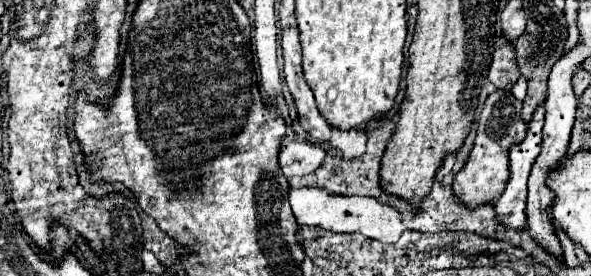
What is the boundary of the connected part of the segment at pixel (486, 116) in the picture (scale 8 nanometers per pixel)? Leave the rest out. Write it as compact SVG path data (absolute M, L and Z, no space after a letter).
M496 90L488 96L484 110L480 114L480 126L478 126L478 134L470 158L466 166L456 174L452 184L456 198L462 200L462 204L466 204L468 208L478 208L482 204L494 202L502 194L502 188L510 178L508 176L510 144L518 144L518 140L526 136L526 124L520 112L522 112L522 102L516 100L508 90Z

